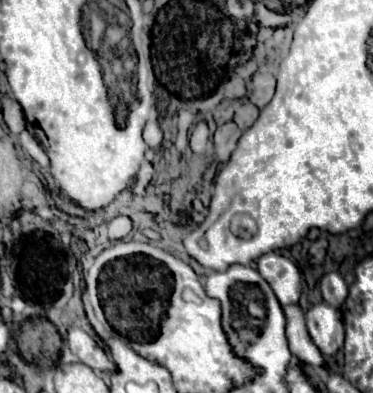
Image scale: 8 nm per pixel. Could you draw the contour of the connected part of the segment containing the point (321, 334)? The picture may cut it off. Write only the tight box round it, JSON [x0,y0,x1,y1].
[306,302,344,356]

